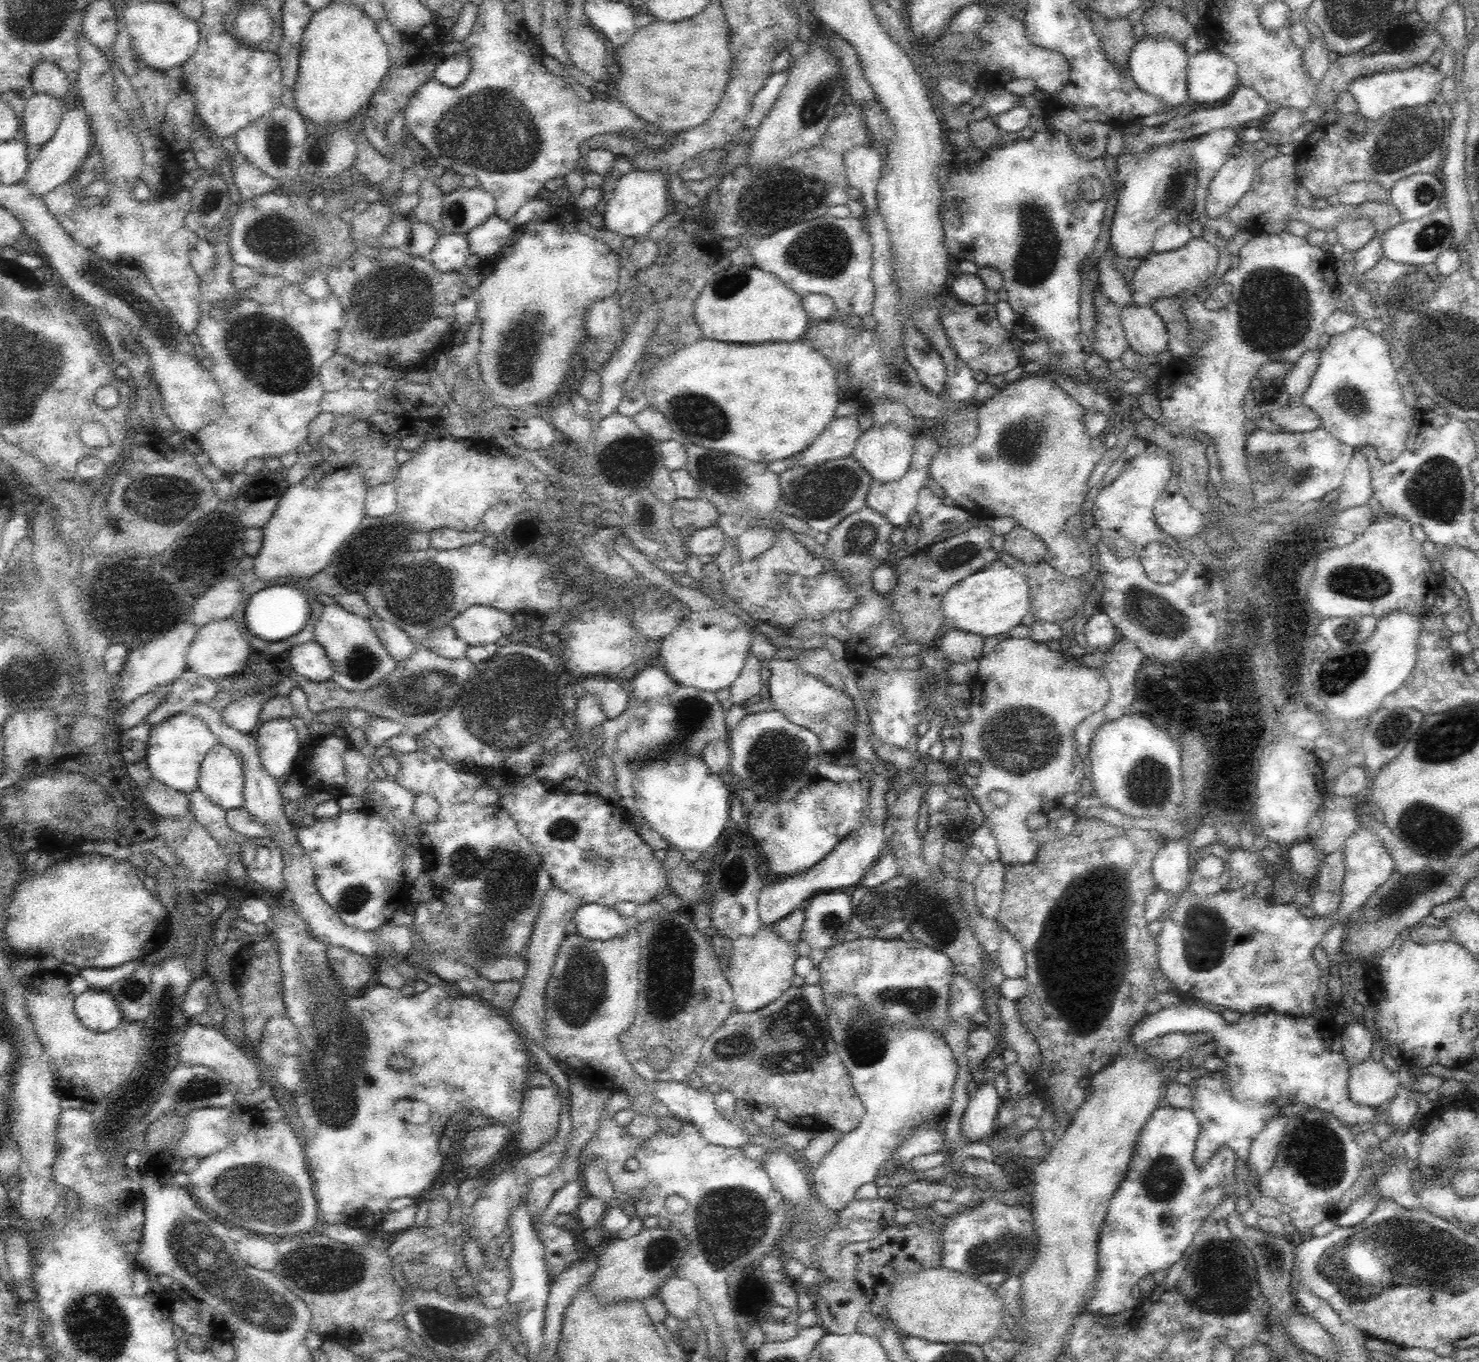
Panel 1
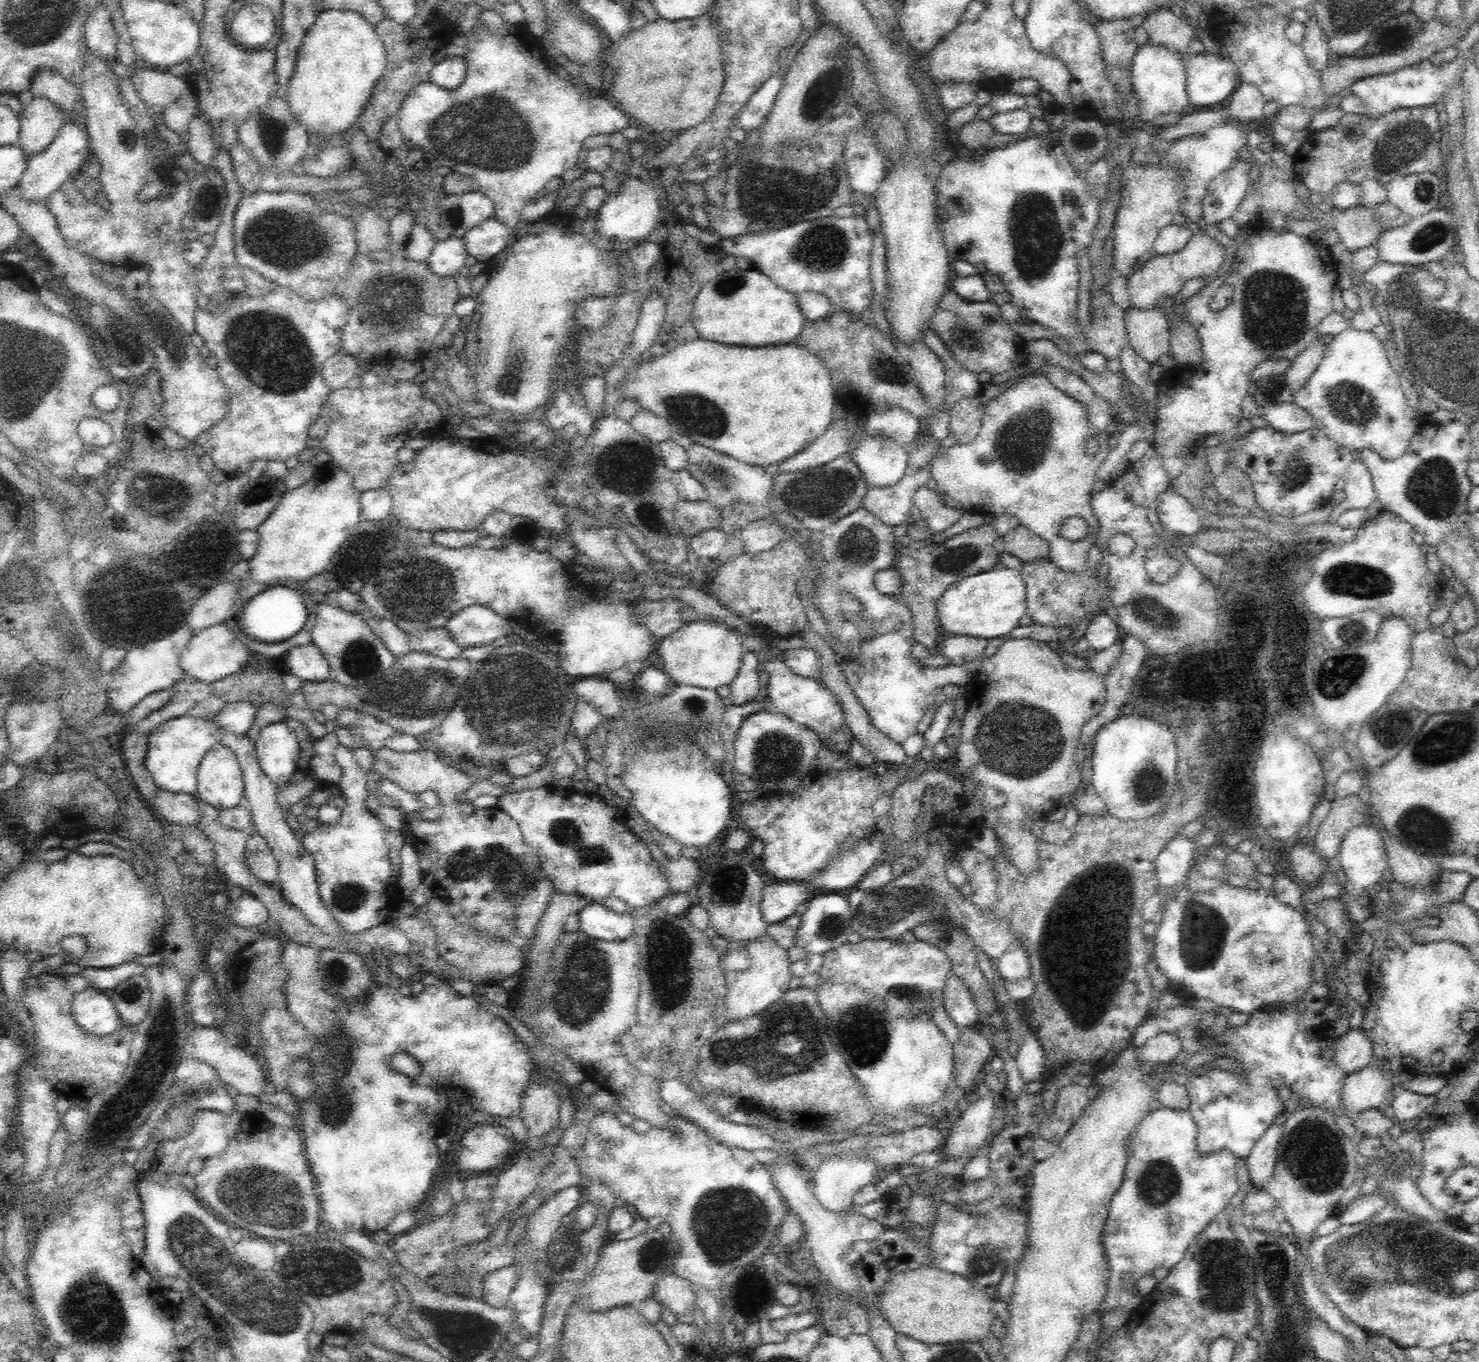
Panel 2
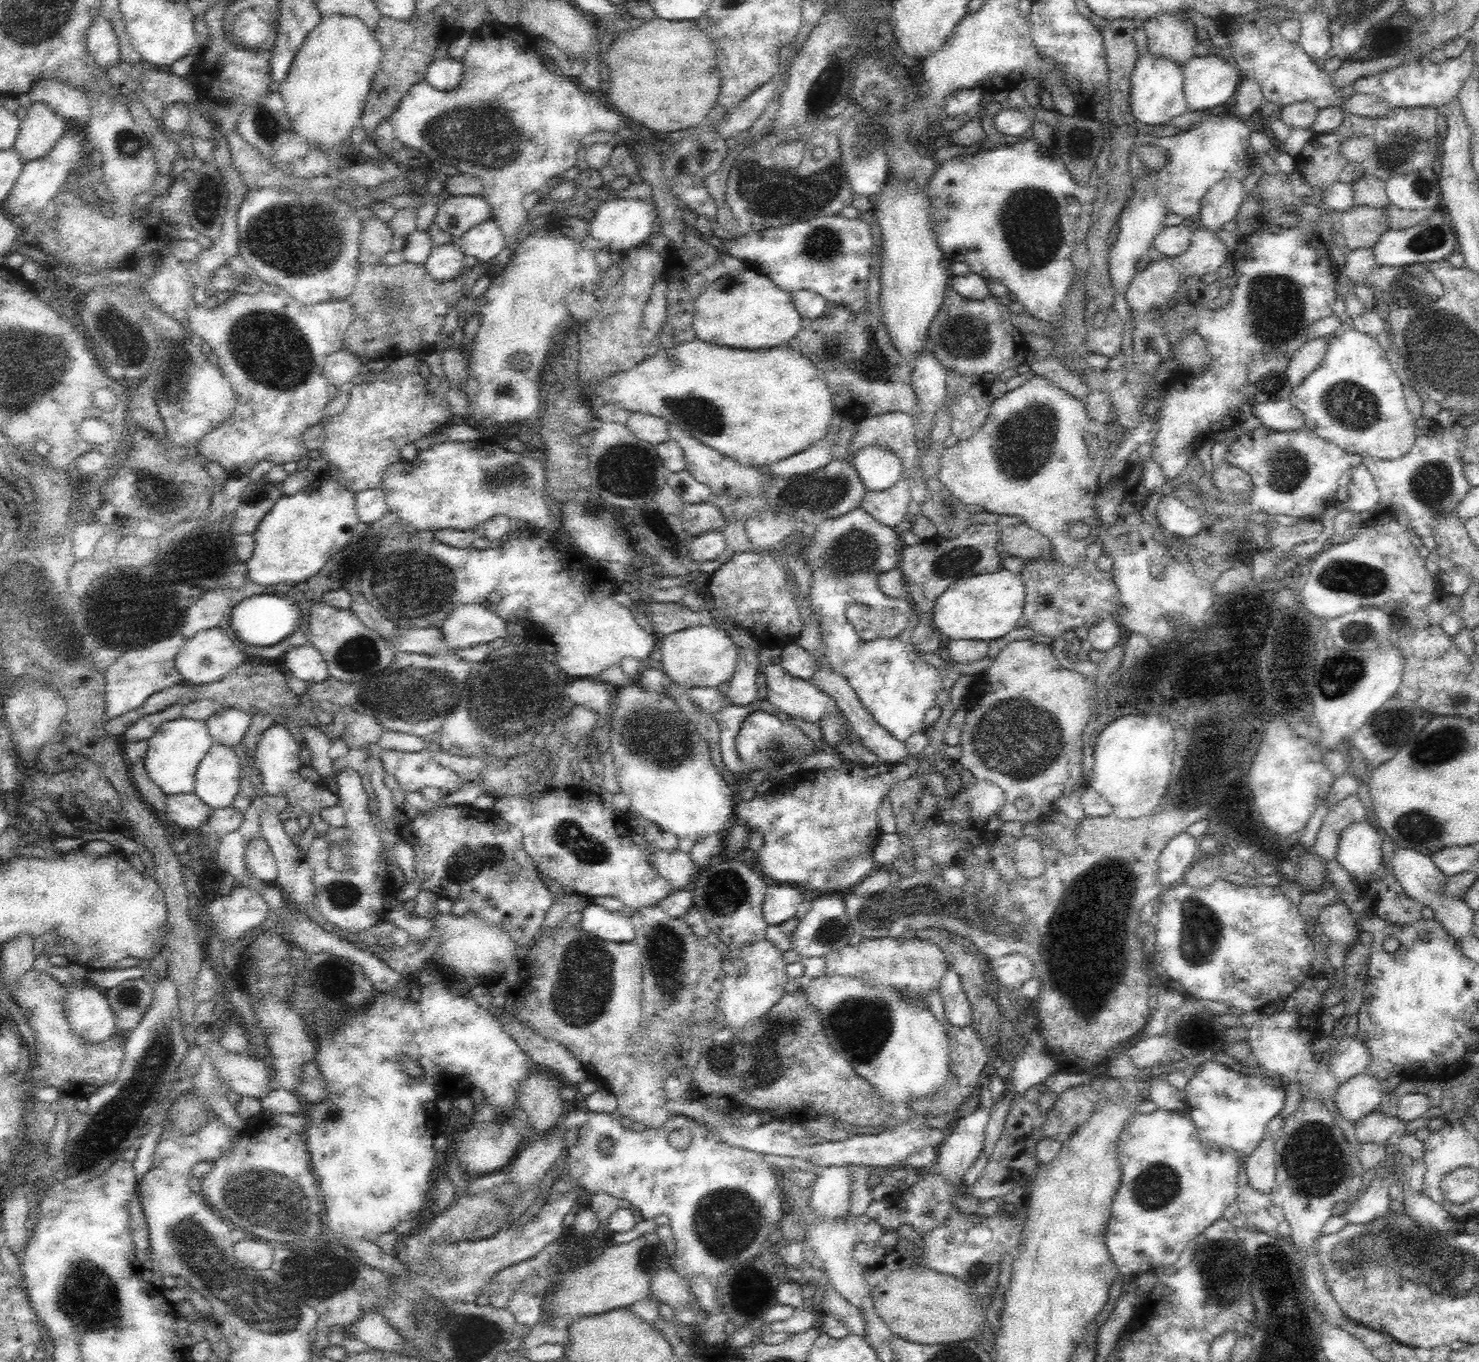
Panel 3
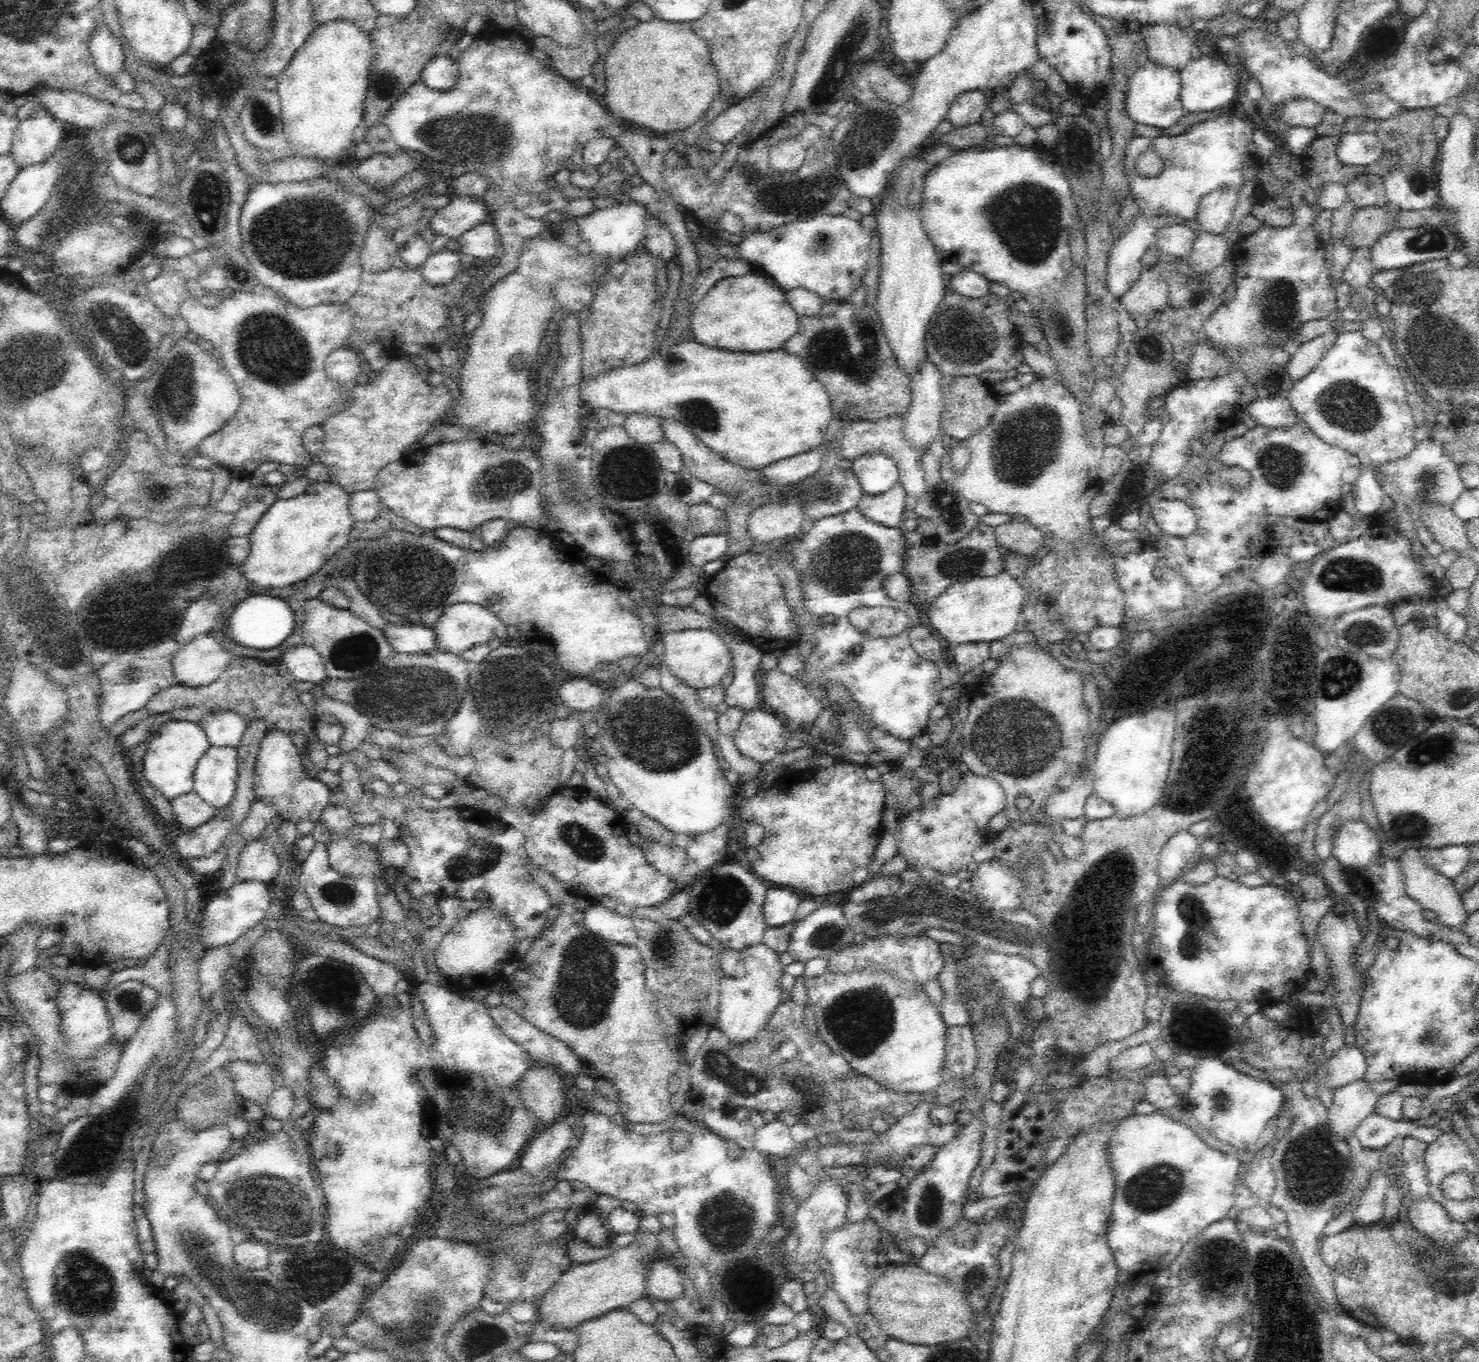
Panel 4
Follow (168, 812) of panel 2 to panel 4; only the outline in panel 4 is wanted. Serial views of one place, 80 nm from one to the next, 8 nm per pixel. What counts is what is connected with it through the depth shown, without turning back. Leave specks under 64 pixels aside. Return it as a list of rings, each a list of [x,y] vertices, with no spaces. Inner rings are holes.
[[[194,791],[183,794],[171,803],[176,822],[182,824],[187,830],[208,822],[219,811]]]

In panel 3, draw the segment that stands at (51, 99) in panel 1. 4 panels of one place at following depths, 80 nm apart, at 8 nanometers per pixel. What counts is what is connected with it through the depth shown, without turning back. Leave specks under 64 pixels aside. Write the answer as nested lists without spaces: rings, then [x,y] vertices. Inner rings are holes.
[[[42,102],[31,103],[27,107],[24,118],[20,119],[14,150],[20,155],[20,159],[22,159],[24,163],[42,158],[57,145],[57,142],[62,138],[65,131],[65,118],[60,117],[58,113],[54,113],[50,105],[46,105]]]

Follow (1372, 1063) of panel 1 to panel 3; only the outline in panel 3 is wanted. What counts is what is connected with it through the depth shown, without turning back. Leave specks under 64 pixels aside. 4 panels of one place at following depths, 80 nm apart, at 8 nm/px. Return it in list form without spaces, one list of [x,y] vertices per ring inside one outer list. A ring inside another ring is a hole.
[[[1366,1073],[1358,1074],[1354,1078],[1349,1078],[1338,1085],[1336,1094],[1334,1094],[1333,1100],[1337,1106],[1337,1112],[1339,1112],[1338,1120],[1345,1118],[1347,1123],[1355,1123],[1362,1118],[1368,1118],[1368,1115],[1376,1111],[1376,1108],[1380,1106],[1381,1101],[1385,1096],[1384,1091],[1380,1087],[1380,1081],[1372,1075]]]

